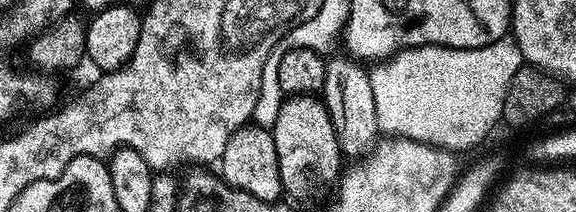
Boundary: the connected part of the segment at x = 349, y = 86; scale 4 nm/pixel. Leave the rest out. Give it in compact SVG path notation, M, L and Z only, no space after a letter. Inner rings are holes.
M332 56L327 61L321 100L323 106L329 111L329 119L333 119L333 127L337 131L340 150L344 154L363 155L370 150L381 133L377 123L377 103L373 103L370 72L366 68L363 70L359 66L362 64L355 57L344 56Z

